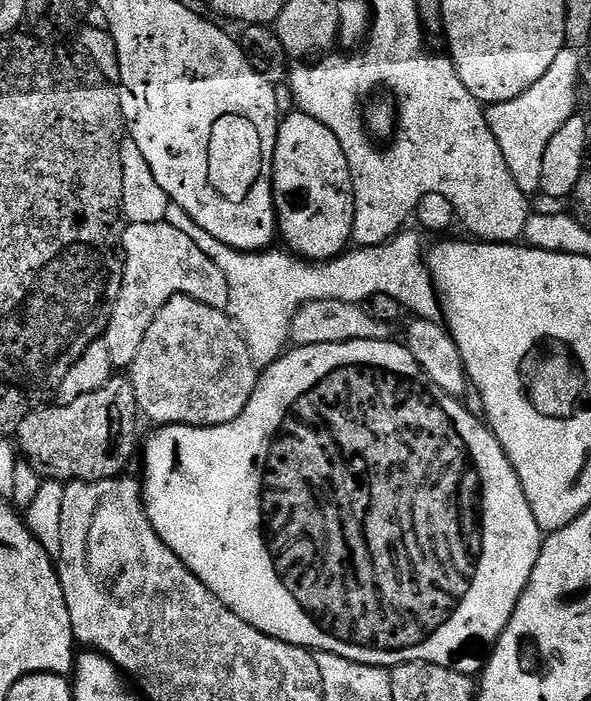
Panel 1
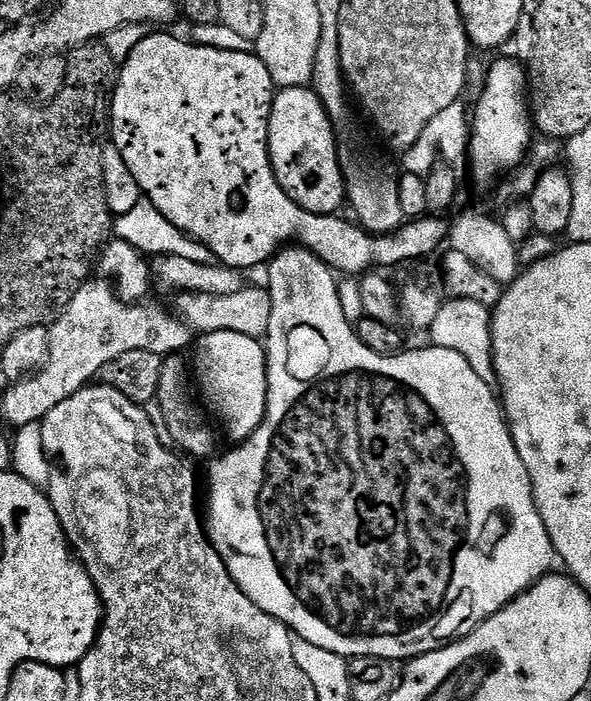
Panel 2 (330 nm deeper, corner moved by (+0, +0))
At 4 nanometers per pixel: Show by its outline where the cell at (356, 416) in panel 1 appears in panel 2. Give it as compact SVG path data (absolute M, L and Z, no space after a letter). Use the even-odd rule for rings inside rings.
M285 246L281 248L272 257L266 271L268 271L266 287L268 289L268 296L272 299L268 335L266 337L268 405L266 406L264 420L258 426L258 430L254 430L252 437L249 440L243 441L239 446L233 447L236 448L233 452L226 453L224 457L221 455L215 461L217 464L208 472L208 516L206 512L208 539L211 540L212 545L218 550L222 562L230 570L230 574L234 578L236 585L250 598L250 602L254 602L254 606L258 606L263 612L274 617L274 619L282 621L299 639L306 642L314 642L314 646L322 646L322 650L330 650L334 654L345 658L367 656L373 660L407 662L409 660L415 660L417 656L425 656L434 650L443 648L445 644L450 644L453 640L461 636L468 636L483 620L491 618L493 614L505 608L517 596L521 596L527 588L531 588L537 580L541 580L543 576L549 575L551 568L548 567L551 566L552 560L554 564L552 543L548 537L546 526L536 509L530 474L526 470L526 466L514 446L512 431L508 428L508 422L497 393L490 386L486 386L486 382L482 382L482 378L478 378L478 374L474 374L474 366L470 366L470 362L466 362L466 358L462 358L462 354L458 354L454 350L427 346L428 348L416 348L413 352L411 350L405 350L398 356L374 354L374 350L370 350L370 346L366 346L361 342L354 325L346 320L346 316L342 312L342 305L339 301L337 273L333 272L328 265L322 263L309 248L301 248L299 246Z

